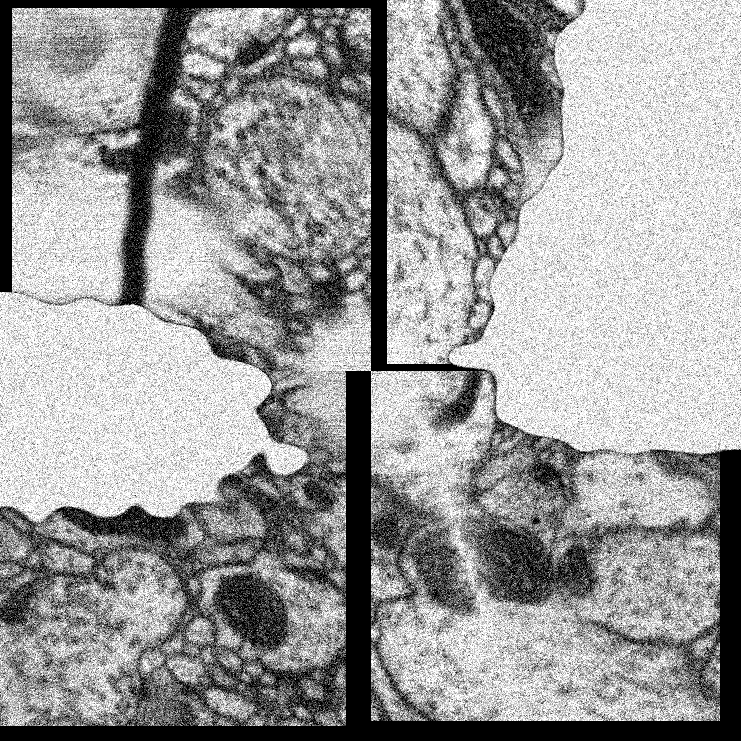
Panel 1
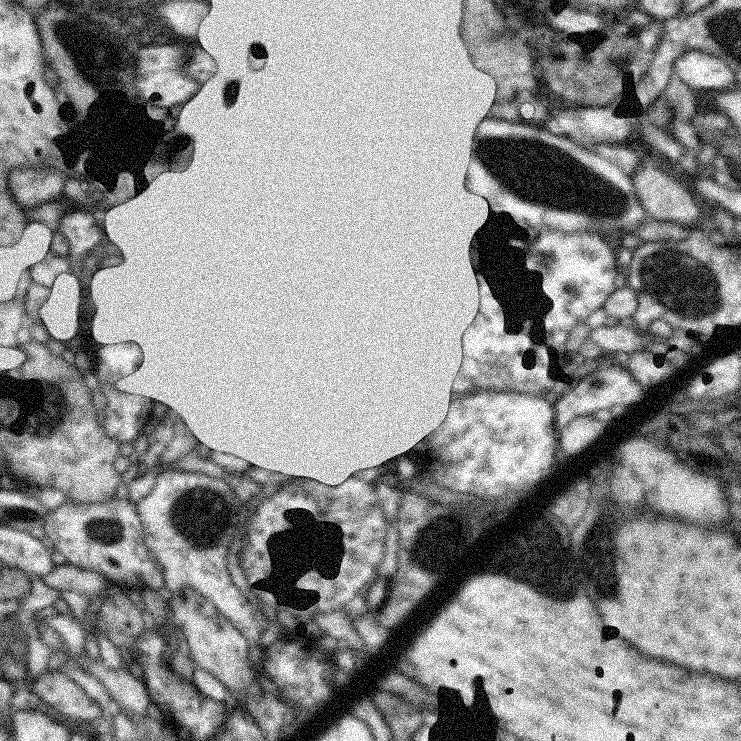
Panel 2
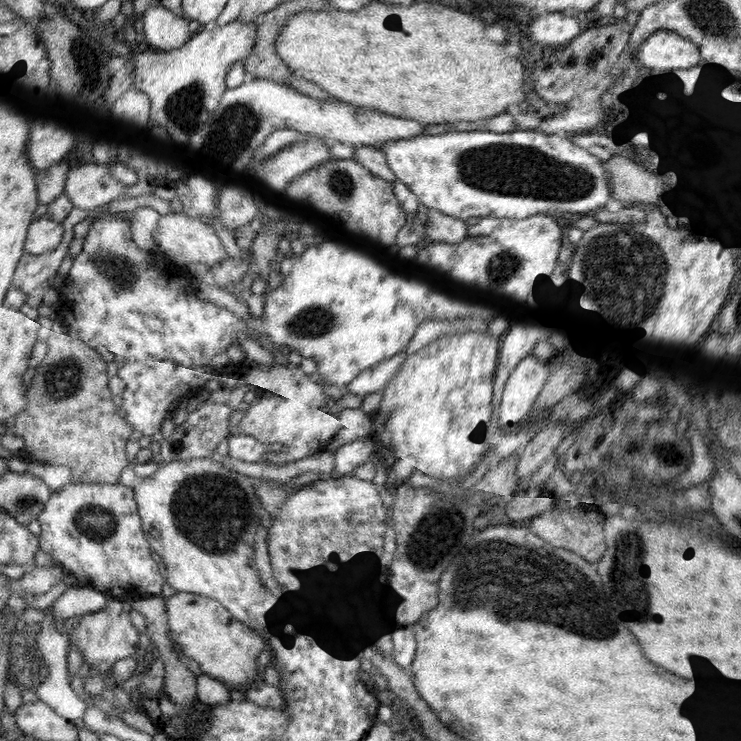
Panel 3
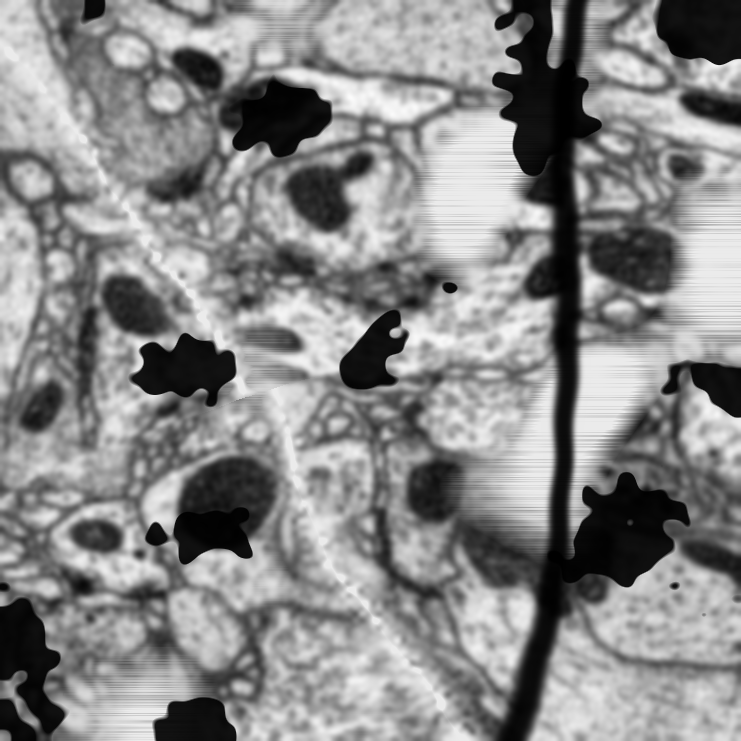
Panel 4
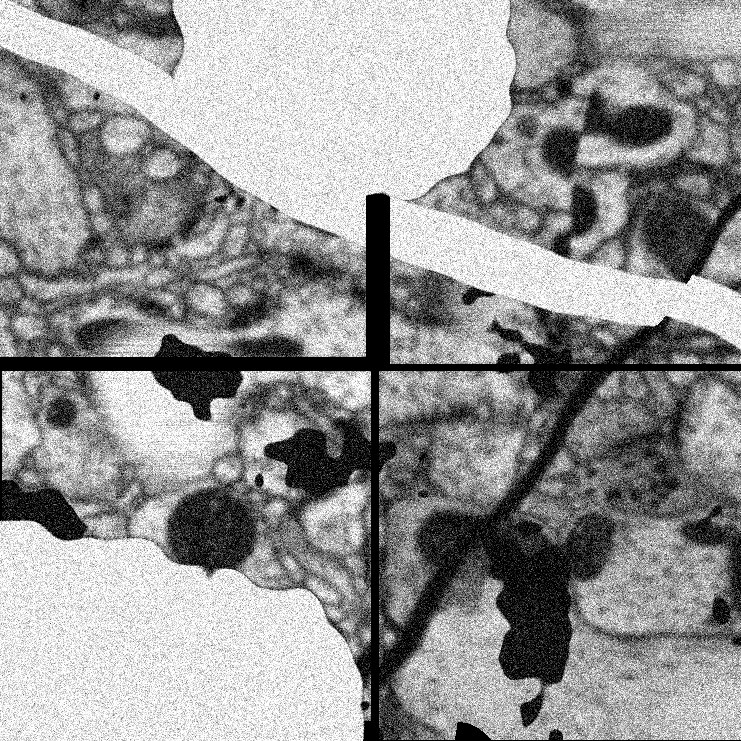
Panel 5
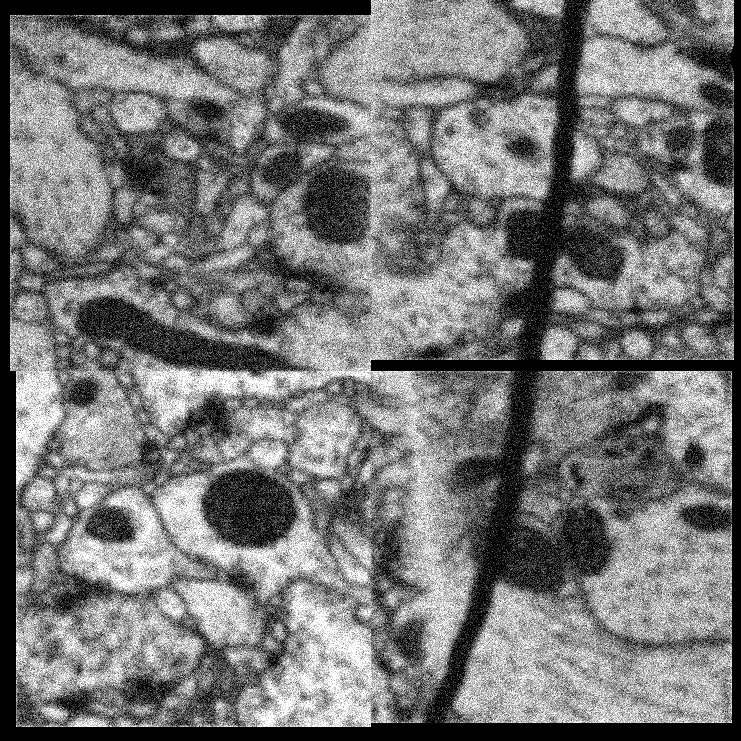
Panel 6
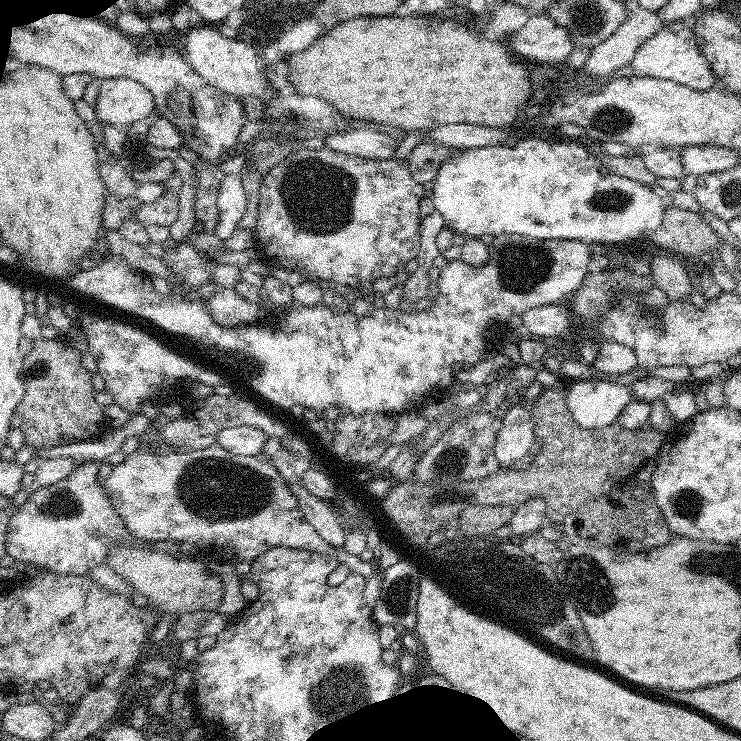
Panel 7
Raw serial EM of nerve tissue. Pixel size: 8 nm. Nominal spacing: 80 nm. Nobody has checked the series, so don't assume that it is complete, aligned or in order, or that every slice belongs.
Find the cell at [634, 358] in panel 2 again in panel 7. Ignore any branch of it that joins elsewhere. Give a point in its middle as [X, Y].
[593, 404]

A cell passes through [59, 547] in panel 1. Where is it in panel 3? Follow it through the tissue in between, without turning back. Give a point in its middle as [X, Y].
[440, 228]

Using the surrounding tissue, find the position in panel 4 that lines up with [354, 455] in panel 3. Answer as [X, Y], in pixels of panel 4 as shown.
[344, 418]

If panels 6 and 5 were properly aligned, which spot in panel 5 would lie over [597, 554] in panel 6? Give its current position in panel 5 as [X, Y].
[594, 558]

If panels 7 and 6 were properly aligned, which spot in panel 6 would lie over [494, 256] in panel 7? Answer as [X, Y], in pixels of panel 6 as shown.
[505, 220]

